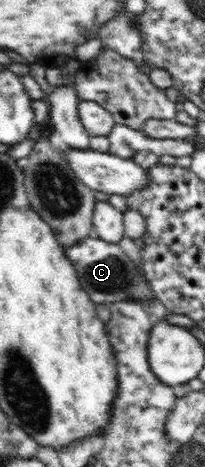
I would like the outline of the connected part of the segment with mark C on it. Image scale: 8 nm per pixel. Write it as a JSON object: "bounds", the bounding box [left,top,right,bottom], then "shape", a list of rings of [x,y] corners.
{"bounds":[65,235,155,304],"shape":[[[93,235],[65,247],[67,259],[74,265],[83,291],[90,295],[91,301],[112,304],[125,299],[144,302],[155,297],[149,281],[137,271],[131,259],[121,250],[119,244],[107,243]]]}

